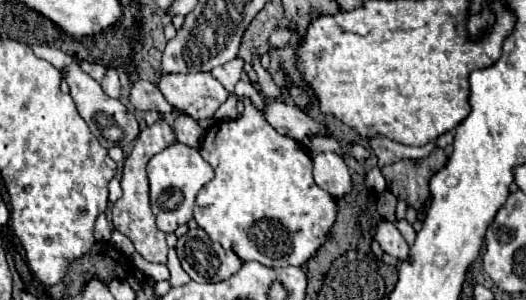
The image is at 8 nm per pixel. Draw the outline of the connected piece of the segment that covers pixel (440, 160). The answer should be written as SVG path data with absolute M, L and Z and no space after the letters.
M435 147L431 151L431 155L419 159L419 161L403 159L403 161L385 165L381 169L381 173L383 173L391 193L405 199L407 205L421 209L429 197L427 187L429 187L433 169L439 171L445 165L445 161L447 161L445 151L441 147Z

